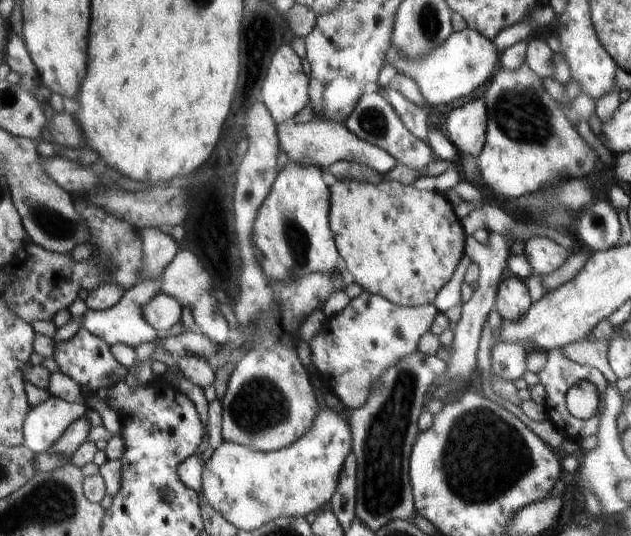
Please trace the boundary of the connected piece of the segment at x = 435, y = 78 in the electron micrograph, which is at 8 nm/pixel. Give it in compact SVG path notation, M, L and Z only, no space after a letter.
M466 27L453 33L435 49L430 49L424 56L408 58L391 45L385 64L392 64L396 73L401 73L417 83L427 105L447 105L455 99L469 97L492 78L500 68L500 54L498 49L478 31Z

